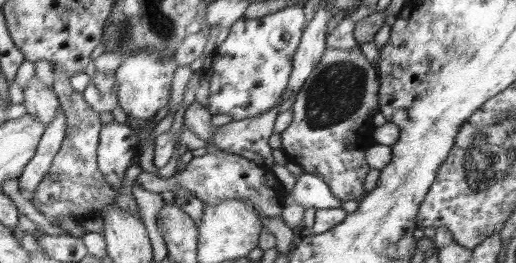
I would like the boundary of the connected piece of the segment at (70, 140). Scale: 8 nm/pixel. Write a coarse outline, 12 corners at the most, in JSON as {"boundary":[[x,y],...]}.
{"boundary":[[54,68],[67,128],[31,201],[50,223],[118,193],[97,164],[100,113]]}

